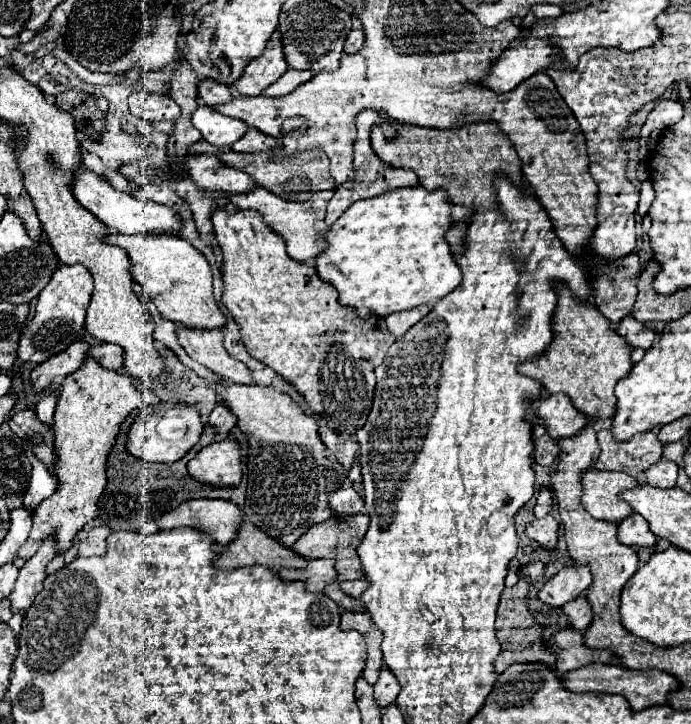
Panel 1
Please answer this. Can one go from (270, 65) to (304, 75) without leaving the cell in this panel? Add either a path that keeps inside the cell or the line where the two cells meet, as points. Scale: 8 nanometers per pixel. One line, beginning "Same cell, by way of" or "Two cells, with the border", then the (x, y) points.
Two cells, with the border (262, 95), (262, 93), (265, 91), (265, 88), (268, 88), (270, 85), (273, 85), (286, 72)

